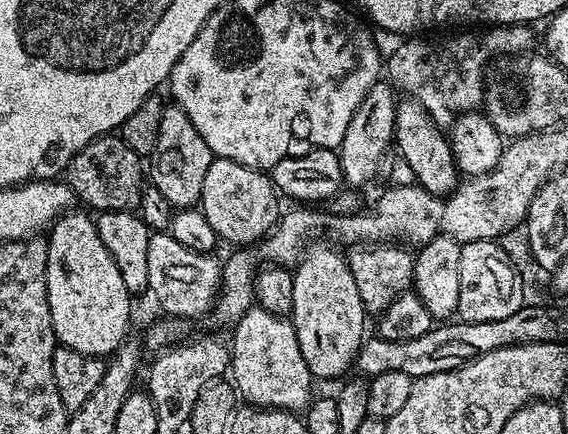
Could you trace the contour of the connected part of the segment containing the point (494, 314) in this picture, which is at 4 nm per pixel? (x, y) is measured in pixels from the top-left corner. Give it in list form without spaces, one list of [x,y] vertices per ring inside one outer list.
[[[476,240],[463,242],[460,248],[460,300],[458,301],[457,317],[464,322],[484,322],[486,320],[504,320],[508,316],[520,312],[527,301],[522,291],[522,278],[516,267],[510,263],[506,250],[494,240]]]

